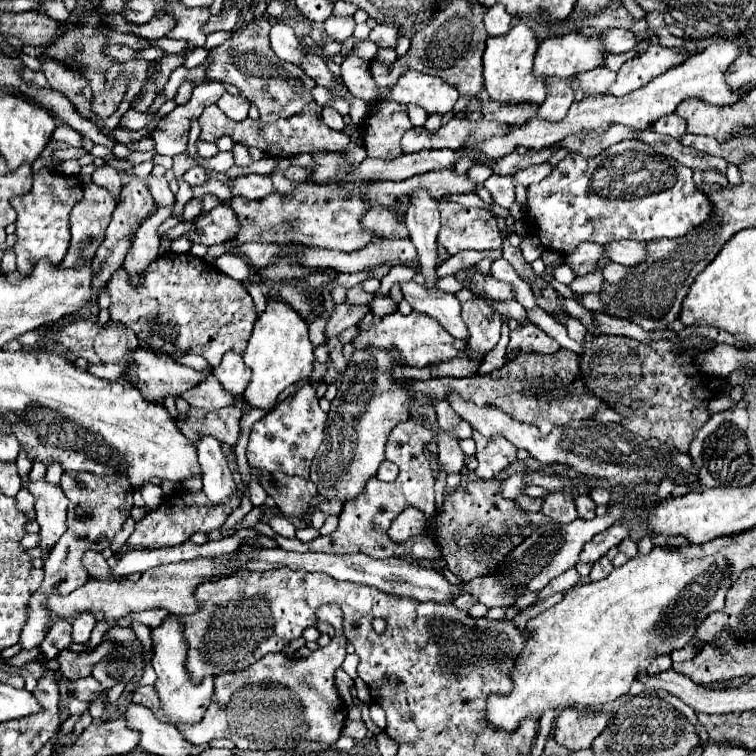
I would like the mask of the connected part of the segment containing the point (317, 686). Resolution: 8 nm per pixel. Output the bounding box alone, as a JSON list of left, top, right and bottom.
[177,605,349,751]

